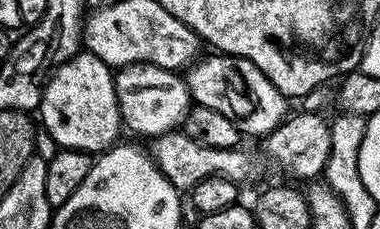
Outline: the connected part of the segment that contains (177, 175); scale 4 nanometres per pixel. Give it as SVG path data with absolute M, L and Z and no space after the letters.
M185 129L169 131L167 135L159 135L149 140L148 154L154 164L164 173L164 177L180 193L188 193L204 177L228 177L228 181L245 185L250 183L258 175L258 159L250 151L245 151L242 145L229 147L228 149L212 149L192 141Z

